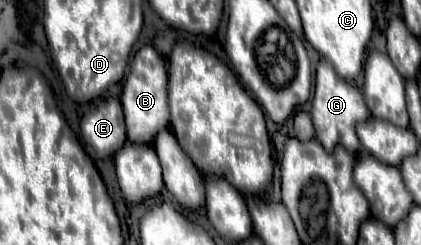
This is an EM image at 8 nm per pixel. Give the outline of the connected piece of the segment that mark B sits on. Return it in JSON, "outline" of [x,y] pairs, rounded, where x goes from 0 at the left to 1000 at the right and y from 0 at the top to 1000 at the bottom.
{"outline":[[[342,184],[314,241],[309,298],[299,314],[285,420],[299,486],[304,576],[314,584],[361,584],[366,559],[404,510],[399,494],[399,306],[385,233],[361,184]]]}

